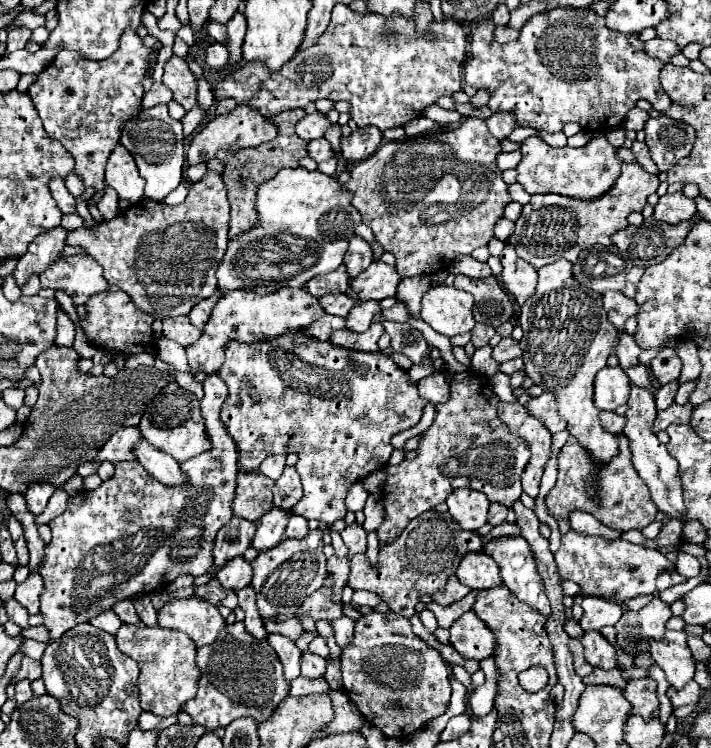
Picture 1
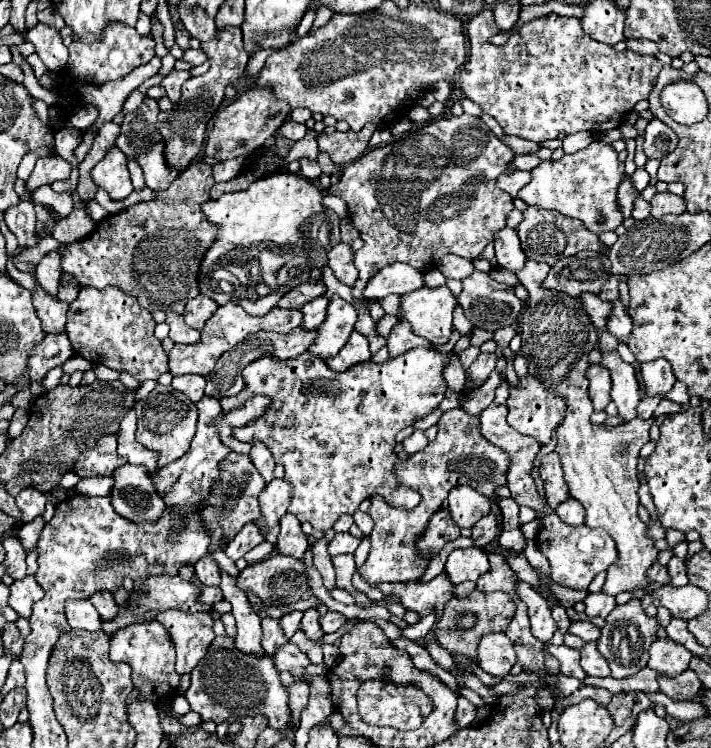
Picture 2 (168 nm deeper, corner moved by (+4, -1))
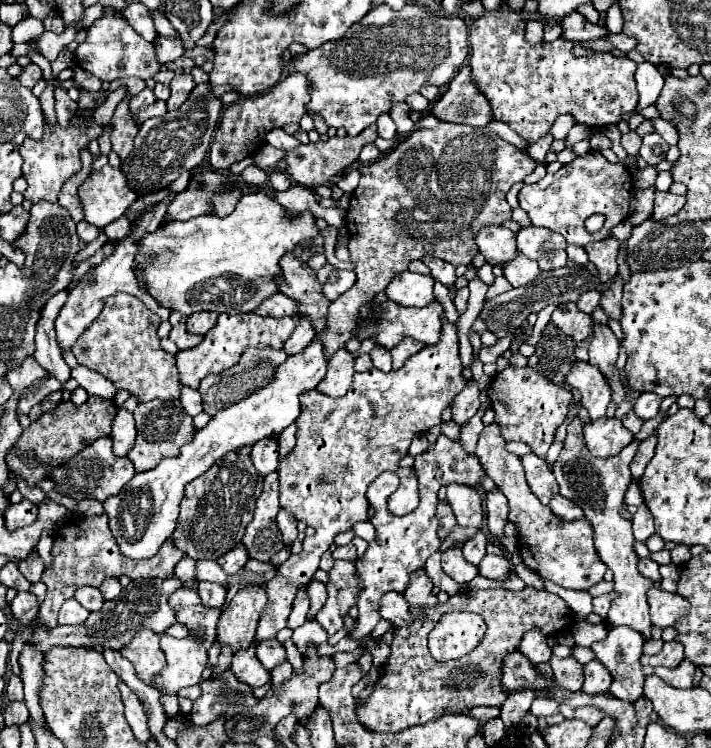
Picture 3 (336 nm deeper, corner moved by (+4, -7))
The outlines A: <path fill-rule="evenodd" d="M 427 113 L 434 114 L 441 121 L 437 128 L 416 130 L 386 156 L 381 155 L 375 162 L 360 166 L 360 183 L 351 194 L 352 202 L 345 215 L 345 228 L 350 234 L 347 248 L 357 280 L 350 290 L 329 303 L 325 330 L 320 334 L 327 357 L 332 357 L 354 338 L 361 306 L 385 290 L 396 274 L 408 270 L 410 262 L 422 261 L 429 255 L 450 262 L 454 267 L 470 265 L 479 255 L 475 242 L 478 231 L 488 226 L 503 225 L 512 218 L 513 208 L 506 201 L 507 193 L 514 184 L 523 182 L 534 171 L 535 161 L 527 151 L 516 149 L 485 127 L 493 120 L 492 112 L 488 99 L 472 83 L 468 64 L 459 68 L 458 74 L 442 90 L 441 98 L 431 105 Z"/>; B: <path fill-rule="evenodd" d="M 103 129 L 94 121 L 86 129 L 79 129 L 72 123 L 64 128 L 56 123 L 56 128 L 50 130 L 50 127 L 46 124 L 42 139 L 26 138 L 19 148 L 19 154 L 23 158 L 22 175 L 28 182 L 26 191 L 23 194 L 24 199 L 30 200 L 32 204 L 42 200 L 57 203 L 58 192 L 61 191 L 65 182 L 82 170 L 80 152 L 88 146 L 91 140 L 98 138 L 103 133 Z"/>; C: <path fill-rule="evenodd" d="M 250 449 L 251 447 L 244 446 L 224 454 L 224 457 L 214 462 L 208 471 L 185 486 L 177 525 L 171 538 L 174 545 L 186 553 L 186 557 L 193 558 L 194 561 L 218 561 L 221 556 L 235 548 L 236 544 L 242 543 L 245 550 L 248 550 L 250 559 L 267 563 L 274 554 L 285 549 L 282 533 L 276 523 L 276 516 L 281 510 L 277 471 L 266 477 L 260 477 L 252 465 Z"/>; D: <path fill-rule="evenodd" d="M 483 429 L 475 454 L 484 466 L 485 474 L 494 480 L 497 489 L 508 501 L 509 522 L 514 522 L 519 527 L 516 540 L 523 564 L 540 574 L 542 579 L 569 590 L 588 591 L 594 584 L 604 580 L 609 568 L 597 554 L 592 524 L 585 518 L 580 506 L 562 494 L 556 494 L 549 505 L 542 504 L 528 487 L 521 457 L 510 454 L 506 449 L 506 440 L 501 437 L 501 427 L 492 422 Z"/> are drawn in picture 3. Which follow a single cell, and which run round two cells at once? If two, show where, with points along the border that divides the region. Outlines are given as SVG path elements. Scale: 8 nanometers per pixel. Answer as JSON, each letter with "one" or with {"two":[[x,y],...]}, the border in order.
{"A":{"two":[[441,121],[468,123],[484,127]]},"B":"one","C":{"two":[[264,477],[259,496],[255,500],[252,518],[245,527],[241,542]]},"D":{"two":[[549,505],[551,511],[562,520],[571,521],[584,517]]}}

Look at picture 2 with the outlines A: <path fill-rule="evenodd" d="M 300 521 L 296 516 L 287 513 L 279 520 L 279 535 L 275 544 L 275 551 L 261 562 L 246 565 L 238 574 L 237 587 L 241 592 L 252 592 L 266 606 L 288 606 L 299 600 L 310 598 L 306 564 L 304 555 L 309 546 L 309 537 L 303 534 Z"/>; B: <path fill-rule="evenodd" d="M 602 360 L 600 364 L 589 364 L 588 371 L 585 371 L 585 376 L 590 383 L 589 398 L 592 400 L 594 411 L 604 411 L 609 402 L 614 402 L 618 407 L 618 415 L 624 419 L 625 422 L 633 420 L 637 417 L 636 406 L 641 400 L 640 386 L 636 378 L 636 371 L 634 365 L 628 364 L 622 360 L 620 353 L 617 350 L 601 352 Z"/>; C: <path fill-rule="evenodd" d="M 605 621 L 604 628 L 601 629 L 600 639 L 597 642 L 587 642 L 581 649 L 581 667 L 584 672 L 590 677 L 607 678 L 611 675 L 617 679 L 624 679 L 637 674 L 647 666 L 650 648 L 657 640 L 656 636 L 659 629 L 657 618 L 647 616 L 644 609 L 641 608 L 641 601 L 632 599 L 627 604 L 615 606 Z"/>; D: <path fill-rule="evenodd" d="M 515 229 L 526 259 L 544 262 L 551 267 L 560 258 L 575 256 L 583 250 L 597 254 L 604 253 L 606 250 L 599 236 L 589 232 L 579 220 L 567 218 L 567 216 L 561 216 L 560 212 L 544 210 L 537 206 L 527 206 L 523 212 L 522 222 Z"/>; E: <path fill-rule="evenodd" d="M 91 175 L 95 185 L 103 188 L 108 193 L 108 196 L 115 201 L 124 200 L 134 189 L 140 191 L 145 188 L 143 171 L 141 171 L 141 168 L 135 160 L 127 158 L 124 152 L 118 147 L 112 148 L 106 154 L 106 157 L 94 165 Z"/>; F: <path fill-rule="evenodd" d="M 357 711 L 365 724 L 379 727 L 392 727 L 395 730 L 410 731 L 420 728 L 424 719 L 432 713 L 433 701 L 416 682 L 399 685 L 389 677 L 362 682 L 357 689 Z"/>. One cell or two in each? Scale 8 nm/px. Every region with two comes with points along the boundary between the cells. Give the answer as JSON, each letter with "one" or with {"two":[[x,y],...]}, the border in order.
{"A":{"two":[[276,552],[289,556],[302,561]]},"B":{"two":[[599,366],[602,366],[609,374],[611,381],[609,396],[611,400]]},"C":{"two":[[597,642],[595,644],[597,650],[607,662],[611,674]]},"D":"one","E":{"two":[[127,158],[126,167],[131,183],[135,188]]},"F":"one"}

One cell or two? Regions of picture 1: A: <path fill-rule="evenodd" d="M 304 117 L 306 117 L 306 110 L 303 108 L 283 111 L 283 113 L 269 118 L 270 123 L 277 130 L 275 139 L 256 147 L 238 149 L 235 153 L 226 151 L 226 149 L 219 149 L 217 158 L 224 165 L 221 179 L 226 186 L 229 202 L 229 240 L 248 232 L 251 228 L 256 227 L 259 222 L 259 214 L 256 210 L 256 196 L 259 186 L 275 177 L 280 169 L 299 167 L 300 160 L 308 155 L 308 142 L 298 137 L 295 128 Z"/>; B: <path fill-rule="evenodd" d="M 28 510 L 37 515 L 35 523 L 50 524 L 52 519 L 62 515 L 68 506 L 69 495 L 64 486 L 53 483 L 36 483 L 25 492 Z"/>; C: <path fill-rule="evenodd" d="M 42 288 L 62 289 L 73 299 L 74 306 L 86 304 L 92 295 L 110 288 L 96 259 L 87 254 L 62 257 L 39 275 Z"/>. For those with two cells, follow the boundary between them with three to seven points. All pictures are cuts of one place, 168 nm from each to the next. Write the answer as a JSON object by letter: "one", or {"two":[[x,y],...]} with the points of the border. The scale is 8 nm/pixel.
{"A":"one","B":{"two":[[56,486],[44,508],[37,516]]},"C":"one"}

